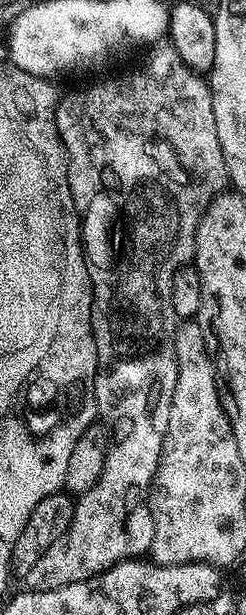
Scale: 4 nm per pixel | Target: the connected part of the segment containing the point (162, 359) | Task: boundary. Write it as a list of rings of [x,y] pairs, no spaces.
[[[165,48],[149,58],[149,63],[142,70],[129,74],[126,78],[113,78],[110,82],[101,82],[98,86],[89,86],[86,90],[77,90],[60,99],[57,103],[57,131],[65,149],[65,163],[67,164],[67,180],[74,199],[89,198],[89,203],[83,206],[81,219],[81,249],[85,251],[85,263],[89,273],[89,283],[93,289],[93,303],[91,304],[91,328],[97,349],[97,375],[93,391],[97,401],[97,413],[100,421],[109,432],[111,439],[107,460],[103,464],[103,476],[95,480],[95,488],[83,492],[74,501],[71,524],[67,532],[58,542],[51,544],[31,572],[23,575],[23,582],[31,590],[54,590],[63,588],[67,584],[75,584],[79,580],[94,578],[104,570],[110,570],[115,564],[140,559],[149,554],[149,545],[153,539],[153,517],[149,511],[149,491],[153,484],[153,477],[159,464],[163,436],[167,432],[167,416],[171,412],[171,396],[177,379],[177,361],[173,355],[173,336],[171,327],[175,322],[175,315],[171,308],[171,280],[173,273],[180,266],[192,263],[195,252],[195,232],[201,219],[203,207],[213,198],[226,189],[229,182],[229,173],[223,160],[223,148],[219,148],[219,132],[215,132],[215,112],[213,111],[213,92],[209,83],[202,75],[196,74],[187,64],[179,60],[172,48]]]

